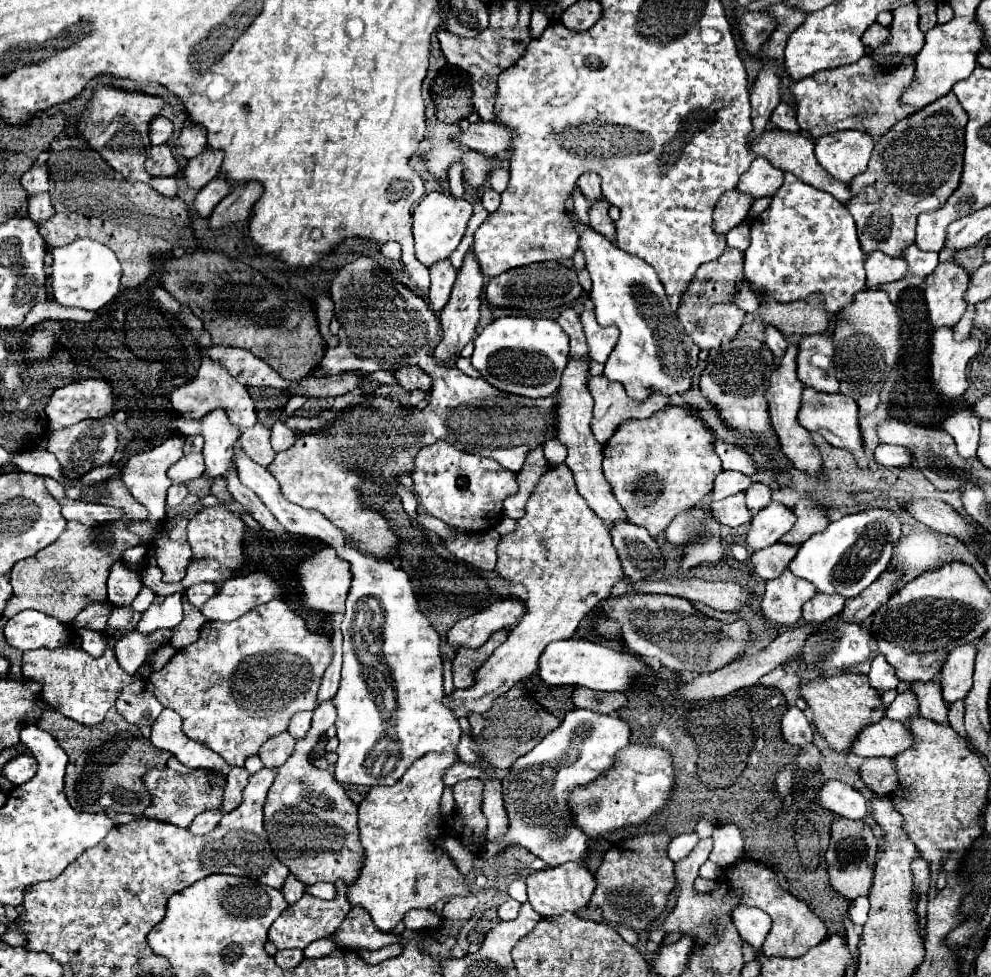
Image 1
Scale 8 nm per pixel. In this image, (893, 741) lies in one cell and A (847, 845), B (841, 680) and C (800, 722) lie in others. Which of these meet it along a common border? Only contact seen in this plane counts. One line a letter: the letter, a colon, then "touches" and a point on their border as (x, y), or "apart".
A: apart
B: touches (863, 729)
C: apart

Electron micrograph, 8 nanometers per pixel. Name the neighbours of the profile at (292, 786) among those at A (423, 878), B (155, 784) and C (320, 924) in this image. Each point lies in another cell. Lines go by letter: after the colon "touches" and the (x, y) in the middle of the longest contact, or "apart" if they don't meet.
A: touches (358, 831)
B: apart
C: touches (342, 881)

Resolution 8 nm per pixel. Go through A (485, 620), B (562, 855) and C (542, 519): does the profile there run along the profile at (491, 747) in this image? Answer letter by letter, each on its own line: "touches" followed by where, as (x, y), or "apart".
A: apart
B: touches (533, 747)
C: touches (494, 700)

